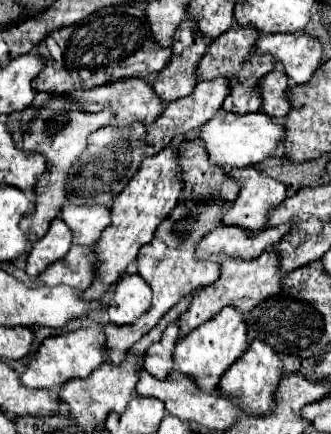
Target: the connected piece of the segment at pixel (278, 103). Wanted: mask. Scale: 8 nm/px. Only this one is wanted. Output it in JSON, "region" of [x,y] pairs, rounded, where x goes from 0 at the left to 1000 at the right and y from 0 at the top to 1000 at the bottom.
{"region":[[[822,161],[810,175],[798,175],[798,184],[785,184],[785,207],[798,221],[798,240],[785,253],[810,258],[810,267],[858,272],[882,253],[882,240],[864,221],[870,203],[870,175],[852,161]]]}

